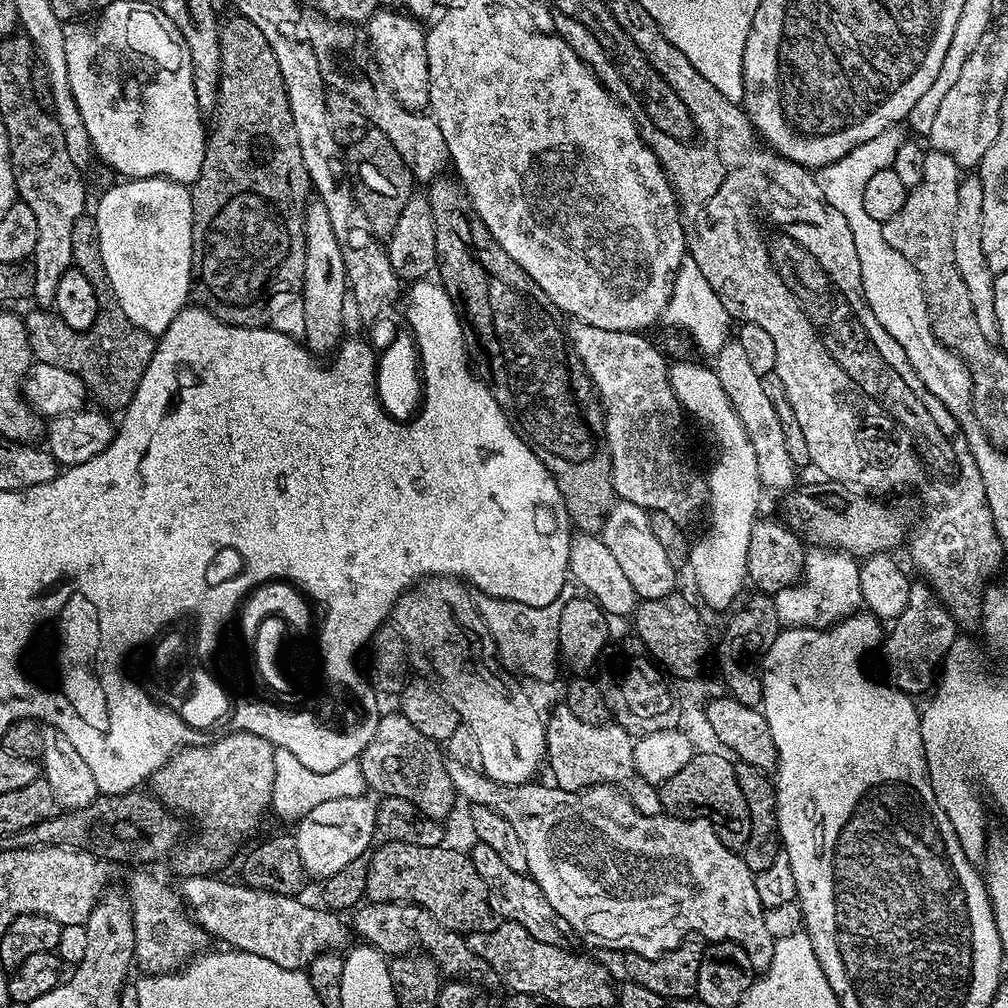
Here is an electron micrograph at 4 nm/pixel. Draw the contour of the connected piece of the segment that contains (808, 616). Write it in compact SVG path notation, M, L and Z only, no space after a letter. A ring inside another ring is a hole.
M809 547L804 554L804 575L797 583L772 596L777 622L784 628L827 628L861 611L864 599L857 557L835 548Z

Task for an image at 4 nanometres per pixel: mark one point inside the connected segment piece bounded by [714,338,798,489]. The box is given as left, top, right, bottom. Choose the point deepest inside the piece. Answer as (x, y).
(743, 385)

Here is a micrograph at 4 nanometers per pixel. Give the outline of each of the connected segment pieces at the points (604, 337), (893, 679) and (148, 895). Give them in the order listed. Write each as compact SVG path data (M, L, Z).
M579 322L569 325L566 335L573 353L588 371L604 413L604 443L612 463L613 493L649 513L665 512L670 518L687 522L700 507L703 509L707 505L708 482L701 473L700 476L696 473L695 466L684 453L686 413L672 392L672 383L668 380L669 365L664 364L663 354L647 340L647 335L638 332L598 330L598 326Z
M927 582L913 583L908 590L906 608L898 614L891 625L892 633L887 633L882 653L888 659L888 676L893 688L902 690L908 696L920 698L920 695L931 693L934 688L932 663L936 660L936 648L932 640L944 640L945 649L951 650L958 643L956 628L958 622L952 611L940 601L940 596Z
M136 870L128 880L126 895L132 905L132 921L134 922L133 940L136 943L135 963L140 964L148 974L175 972L189 963L197 954L209 947L208 933L197 926L195 920L186 911L181 897L172 892L160 880L147 876L147 871Z

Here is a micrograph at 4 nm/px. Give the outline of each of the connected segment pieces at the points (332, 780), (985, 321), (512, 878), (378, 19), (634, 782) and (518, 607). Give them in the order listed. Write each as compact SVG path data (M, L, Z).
M275 748L274 774L271 811L276 812L284 820L292 820L291 822L298 822L314 806L321 805L322 802L333 801L337 798L358 797L368 788L362 777L359 761L351 760L342 763L335 770L319 773L307 770L306 766L303 766L302 762L285 748Z
M976 174L965 175L958 186L958 211L954 214L954 262L958 262L962 282L966 282L966 291L970 294L970 306L974 306L978 327L988 340L999 341L998 314L994 314L996 277L982 250L982 182Z
M475 844L473 849L469 852L469 856L474 864L474 868L478 874L481 875L482 882L486 883L494 916L498 917L501 921L522 926L524 930L529 931L529 933L540 942L547 942L550 945L565 945L567 943L566 938L573 935L572 927L554 910L550 902L546 900L545 895L542 894L541 887L532 880L531 876L527 873L511 870L510 866L507 866L506 862L503 862L502 858L498 857L498 854L493 852L492 849L485 844Z
M381 7L366 21L366 35L376 64L390 90L412 112L419 112L428 108L430 98L430 74L428 73L428 59L426 58L426 28L417 17L403 11L393 10L391 7Z
M559 706L546 716L544 730L546 738L546 764L556 771L557 781L564 782L567 776L576 776L580 782L620 782L632 805L643 816L659 816L664 812L660 801L659 787L643 780L634 766L633 737L615 722L607 722L600 725L587 725L579 721L565 706Z
M567 580L554 602L546 606L526 606L513 600L498 599L484 593L477 593L473 599L476 612L483 620L487 637L494 642L501 662L508 668L520 672L540 682L550 682L556 676L558 668L558 619L562 606L568 600L581 597L582 590L575 581Z

